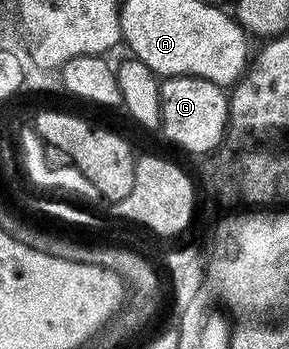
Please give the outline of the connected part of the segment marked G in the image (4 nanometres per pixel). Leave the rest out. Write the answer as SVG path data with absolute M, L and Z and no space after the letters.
M175 76L161 82L160 133L165 133L189 154L212 155L224 140L228 128L229 97L222 87L206 78Z

